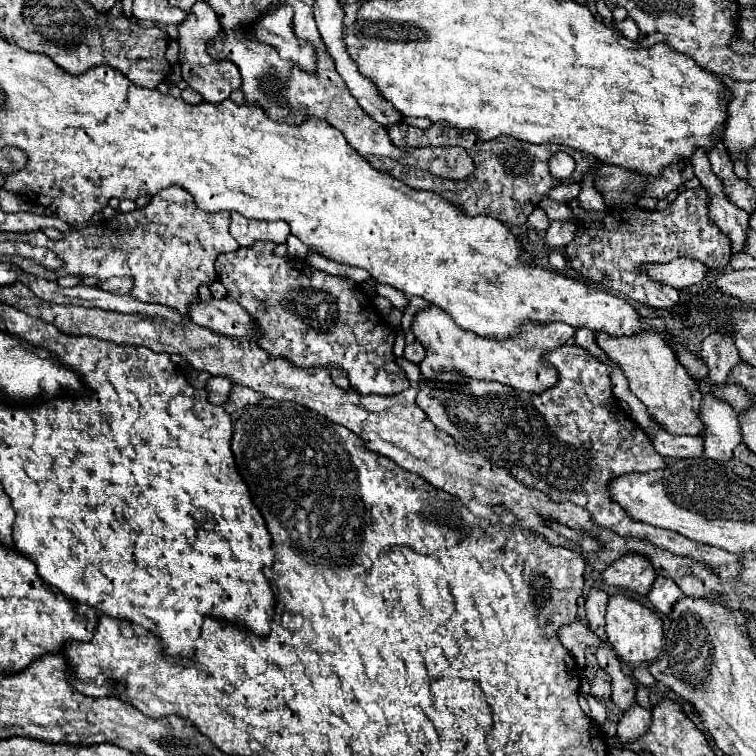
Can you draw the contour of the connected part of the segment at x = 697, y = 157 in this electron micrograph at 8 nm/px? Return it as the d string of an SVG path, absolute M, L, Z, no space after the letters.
M698 148L690 156L690 164L694 166L694 174L700 180L702 188L708 192L708 218L732 240L732 252L742 252L746 242L746 228L748 228L748 214L736 208L722 190L722 180L712 172L708 154Z

